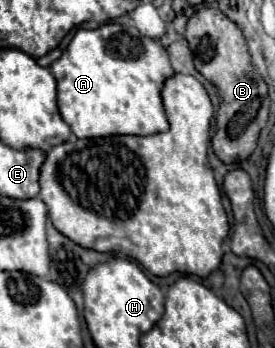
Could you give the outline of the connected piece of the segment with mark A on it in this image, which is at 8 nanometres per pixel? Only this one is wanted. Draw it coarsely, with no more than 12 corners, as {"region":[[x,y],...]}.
{"region":[[80,29],[52,65],[78,139],[170,129],[168,51]]}

